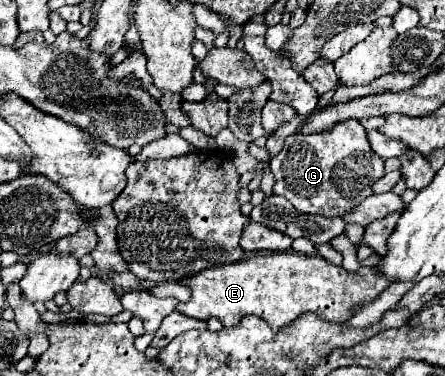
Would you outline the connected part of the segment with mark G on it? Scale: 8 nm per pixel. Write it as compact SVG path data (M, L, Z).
M359 120L339 122L329 132L287 136L283 150L271 160L271 172L275 176L275 186L273 186L275 194L285 196L301 212L321 214L321 216L341 216L341 214L353 212L357 204L361 204L367 196L373 194L371 186L385 174L383 160L377 158L377 154L373 154L365 138L365 128L361 126Z

